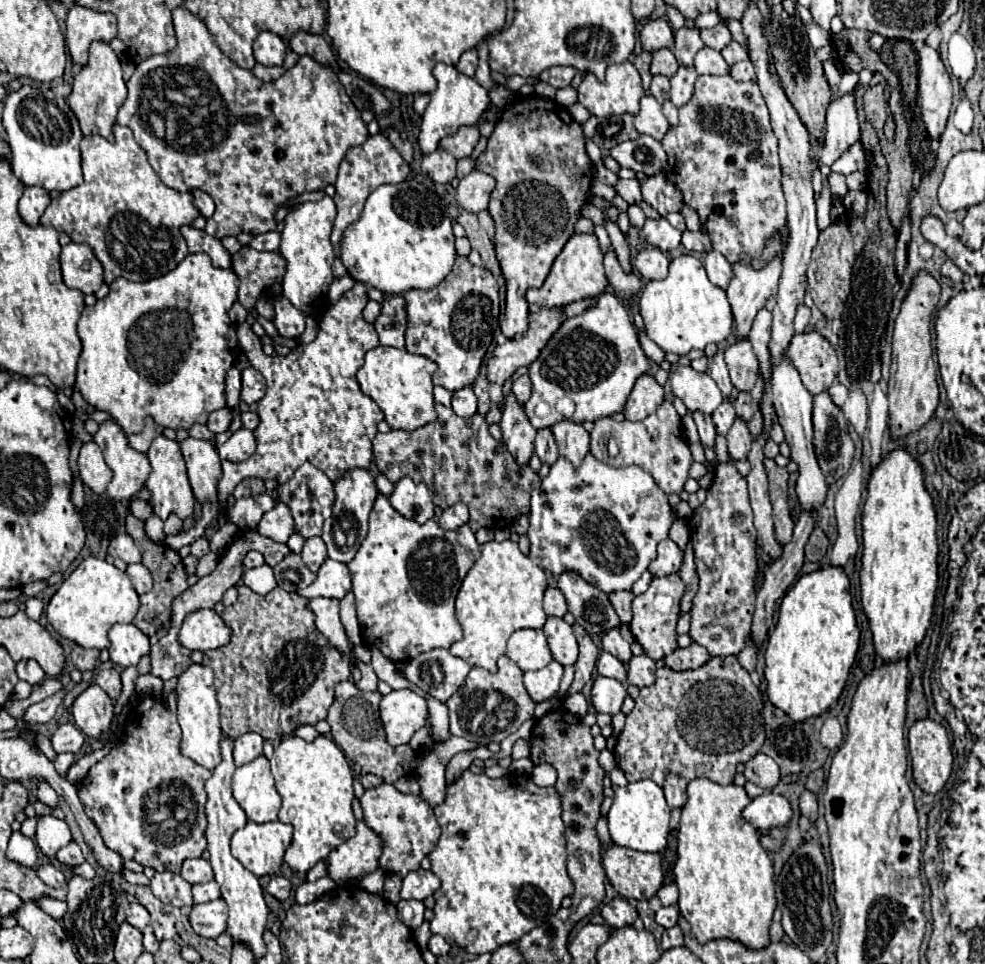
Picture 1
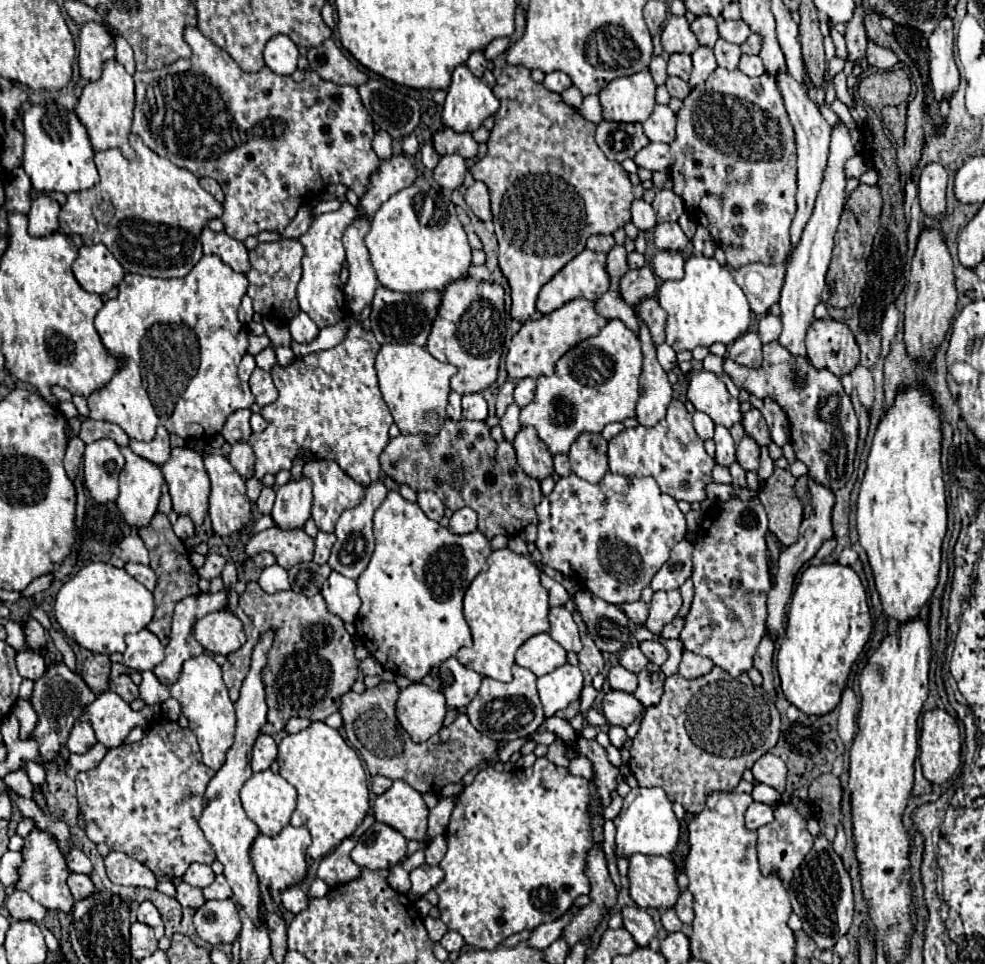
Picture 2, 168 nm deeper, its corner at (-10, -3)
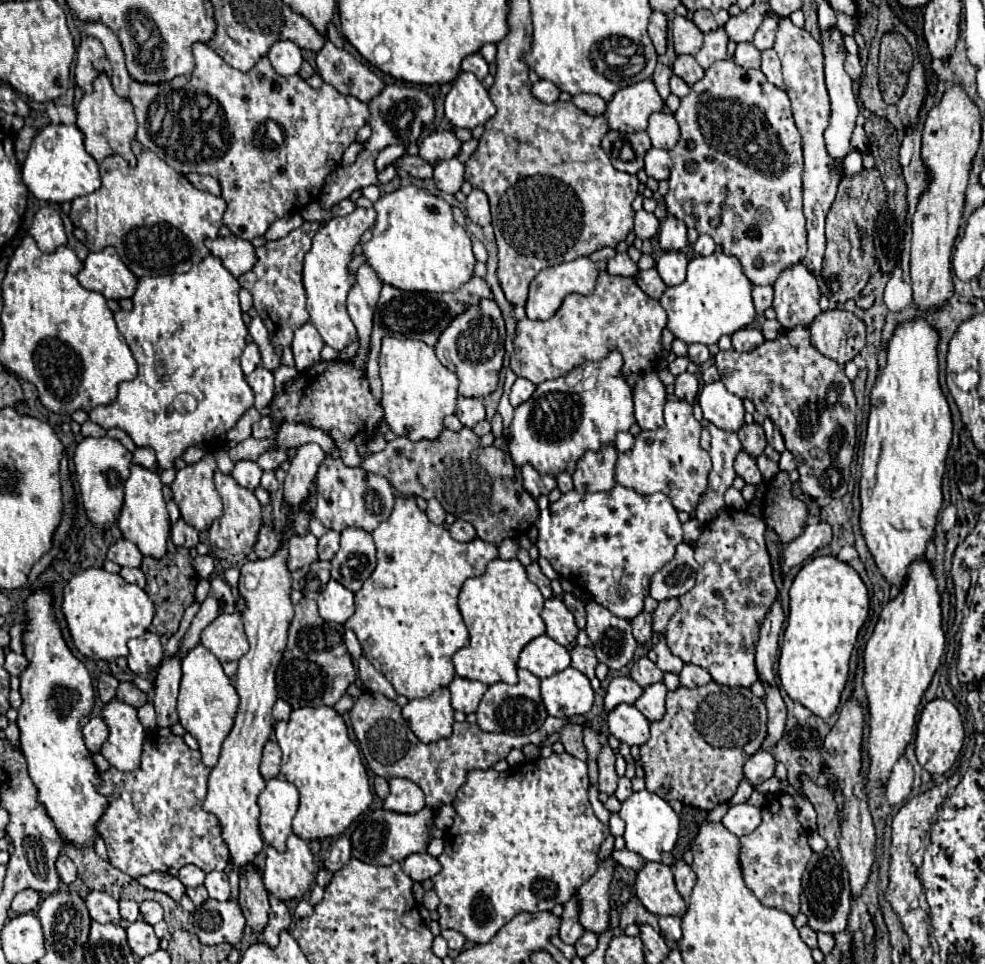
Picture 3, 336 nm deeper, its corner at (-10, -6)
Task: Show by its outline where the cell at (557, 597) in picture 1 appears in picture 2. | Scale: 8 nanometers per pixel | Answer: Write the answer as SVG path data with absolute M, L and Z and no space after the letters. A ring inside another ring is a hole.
M542 573L542 585L548 589L550 593L550 605L552 607L564 607L566 601L570 599L570 593L554 579L550 579L546 573Z

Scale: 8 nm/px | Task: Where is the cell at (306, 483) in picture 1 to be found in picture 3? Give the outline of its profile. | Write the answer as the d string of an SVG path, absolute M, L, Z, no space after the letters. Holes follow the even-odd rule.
M326 458L318 468L316 482L318 482L318 492L316 492L314 516L334 532L342 532L342 524L344 528L356 526L366 532L372 532L380 522L388 520L388 516L392 514L394 494L392 494L390 482L384 476L366 472L360 466L348 468L344 466L342 460ZM342 490L344 490L344 496L342 496Z

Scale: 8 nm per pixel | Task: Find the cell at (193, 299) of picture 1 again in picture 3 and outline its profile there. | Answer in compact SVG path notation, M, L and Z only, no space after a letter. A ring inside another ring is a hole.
M208 256L204 258L200 264L192 266L190 272L186 274L168 274L168 276L144 276L140 278L138 282L138 288L136 288L136 294L132 298L134 302L134 308L130 312L116 312L114 318L116 318L116 324L118 324L118 330L120 334L126 338L126 344L130 346L136 362L138 362L138 376L136 380L132 382L122 382L120 384L120 390L118 390L118 398L114 404L110 406L98 406L94 410L90 410L90 420L100 424L102 428L120 428L124 430L126 434L130 434L130 438L136 442L136 446L144 446L144 448L152 448L156 452L156 458L158 458L158 466L162 470L166 468L174 468L174 460L176 458L182 458L184 450L190 448L190 446L196 446L196 448L202 448L204 452L218 452L226 446L226 434L228 430L232 430L236 426L236 422L240 420L240 416L254 404L255 396L252 394L252 388L248 386L248 382L244 380L244 374L242 374L242 368L240 368L240 356L242 356L242 350L246 346L246 336L248 336L248 330L246 330L246 324L242 320L242 312L240 312L240 302L238 302L238 290L240 290L240 284L238 280L228 272L224 270L222 262L214 256Z

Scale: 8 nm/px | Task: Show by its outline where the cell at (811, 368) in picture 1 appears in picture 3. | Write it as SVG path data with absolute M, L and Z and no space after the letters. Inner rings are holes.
M846 310L820 312L810 324L812 344L828 358L846 364L866 344L866 324Z

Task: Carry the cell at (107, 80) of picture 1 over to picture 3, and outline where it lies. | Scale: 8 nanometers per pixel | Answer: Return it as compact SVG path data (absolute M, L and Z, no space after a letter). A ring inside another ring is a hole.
M100 74L94 82L94 92L92 94L84 94L84 98L80 100L78 108L76 108L78 120L76 126L82 130L84 134L84 148L86 152L96 160L102 162L108 156L122 156L132 168L136 166L136 158L130 150L132 140L136 138L136 118L134 118L134 110L130 102L124 102L124 98L120 98L110 84L110 78Z

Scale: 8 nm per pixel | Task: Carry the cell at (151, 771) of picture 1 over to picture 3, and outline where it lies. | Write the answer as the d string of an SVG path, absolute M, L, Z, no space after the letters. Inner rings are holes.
M174 734L148 738L142 750L140 766L136 770L120 772L116 768L110 768L108 772L102 772L100 792L114 796L114 800L110 802L108 810L104 812L98 824L98 832L108 846L110 864L132 878L140 878L156 870L160 872L168 872L170 868L180 870L186 864L196 864L204 872L224 870L228 866L230 852L222 838L222 826L214 814L202 810L206 792L208 792L210 772L212 770L202 764L200 752L190 750L184 738Z

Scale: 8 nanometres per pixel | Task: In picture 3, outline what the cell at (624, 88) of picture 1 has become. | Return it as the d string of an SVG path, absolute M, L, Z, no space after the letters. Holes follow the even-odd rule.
M652 80L632 84L624 90L618 90L608 102L606 120L610 130L622 134L634 134L648 128L648 116L660 112L664 100L660 98Z

